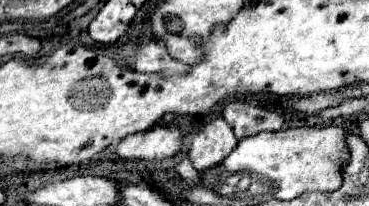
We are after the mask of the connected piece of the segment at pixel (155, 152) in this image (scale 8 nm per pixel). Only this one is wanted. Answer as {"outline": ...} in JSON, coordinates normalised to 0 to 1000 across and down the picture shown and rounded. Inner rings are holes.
{"outline":[[[420,602],[393,641],[355,650],[322,689],[312,748],[339,777],[442,777],[491,728],[491,641],[480,612]]]}

